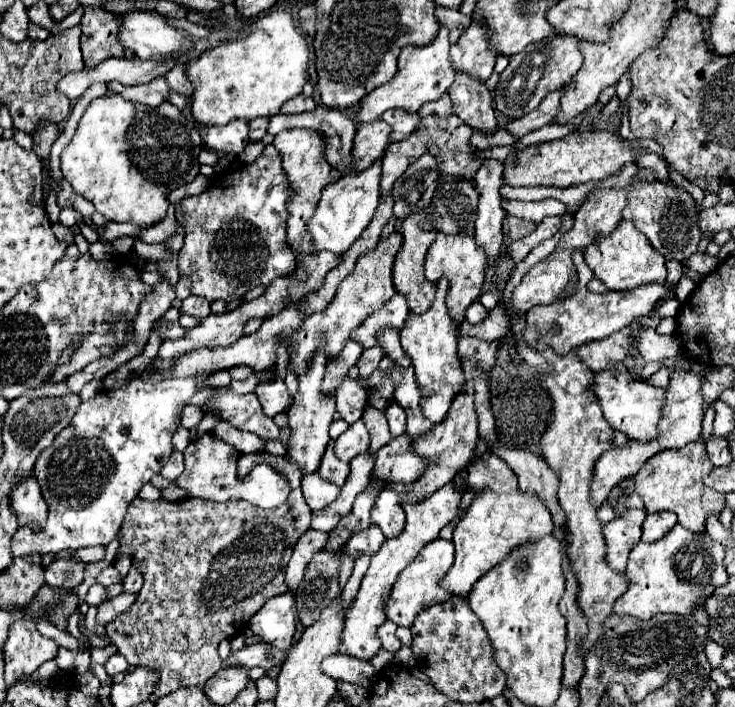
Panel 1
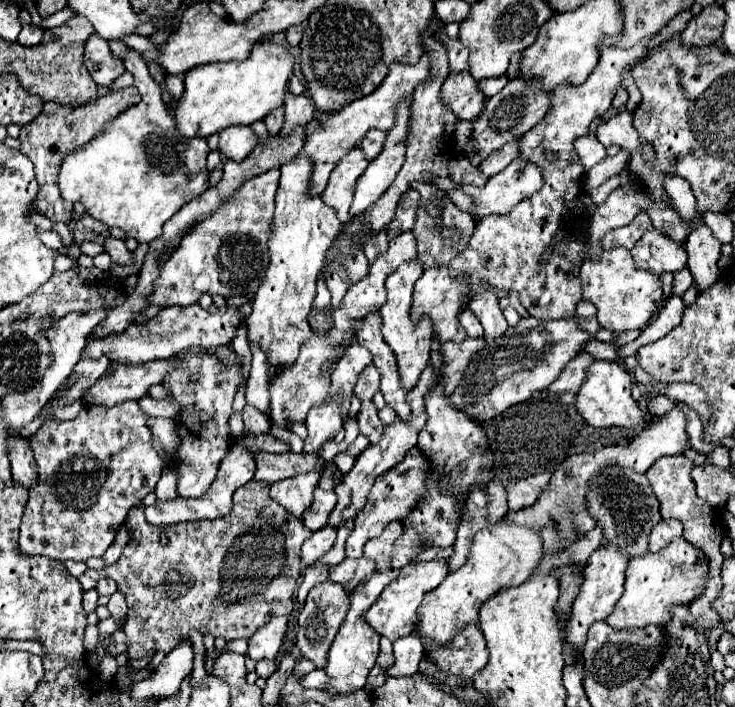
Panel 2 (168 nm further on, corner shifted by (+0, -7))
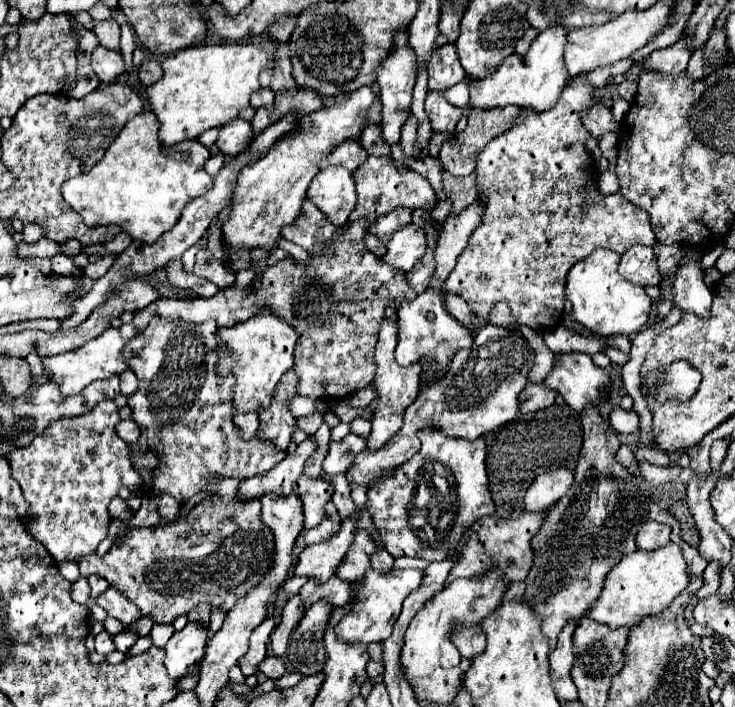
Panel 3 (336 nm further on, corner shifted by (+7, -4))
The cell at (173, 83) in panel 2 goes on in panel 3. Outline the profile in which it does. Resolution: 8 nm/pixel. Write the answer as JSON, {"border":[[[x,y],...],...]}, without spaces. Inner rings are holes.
{"border":[[[150,59],[150,61],[146,61],[146,63],[140,67],[140,81],[142,81],[144,85],[156,83],[160,77],[162,77],[162,67],[160,67],[158,61]]]}

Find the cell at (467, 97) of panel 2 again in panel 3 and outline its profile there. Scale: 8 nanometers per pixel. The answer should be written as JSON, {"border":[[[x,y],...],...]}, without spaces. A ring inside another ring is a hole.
{"border":[[[428,91],[426,113],[434,131],[448,131],[448,133],[454,131],[458,119],[462,117],[462,109],[448,103],[442,91]]]}

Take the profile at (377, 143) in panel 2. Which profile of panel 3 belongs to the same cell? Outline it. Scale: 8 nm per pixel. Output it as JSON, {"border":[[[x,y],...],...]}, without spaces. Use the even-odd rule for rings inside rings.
{"border":[[[346,139],[342,145],[338,145],[338,149],[334,149],[334,153],[330,153],[330,157],[326,157],[326,161],[322,161],[322,169],[326,165],[346,165],[346,169],[356,171],[356,167],[364,163],[366,149],[356,139]]]}

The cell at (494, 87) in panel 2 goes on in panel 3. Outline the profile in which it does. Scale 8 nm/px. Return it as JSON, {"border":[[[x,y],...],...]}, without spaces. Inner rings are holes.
{"border":[[[460,81],[458,85],[450,87],[448,91],[444,91],[446,99],[452,101],[452,105],[460,105],[462,109],[468,107],[468,101],[470,101],[470,95],[468,95],[468,83],[466,81]]]}

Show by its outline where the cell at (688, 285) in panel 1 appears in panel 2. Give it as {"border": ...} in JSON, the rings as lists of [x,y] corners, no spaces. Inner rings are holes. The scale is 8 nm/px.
{"border":[[[673,296],[665,302],[665,306],[661,308],[659,316],[641,332],[641,336],[631,342],[631,344],[625,344],[621,350],[619,350],[619,358],[627,358],[627,356],[633,356],[637,354],[637,348],[645,346],[645,344],[651,344],[663,336],[667,336],[675,326],[679,326],[681,318],[683,318],[683,300],[679,296]]]}

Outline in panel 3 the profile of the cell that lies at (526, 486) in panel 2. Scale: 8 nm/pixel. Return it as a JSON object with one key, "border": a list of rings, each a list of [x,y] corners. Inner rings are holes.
{"border":[[[556,469],[538,475],[524,495],[524,509],[542,511],[554,505],[566,493],[570,483],[572,483],[572,473],[568,469]]]}

